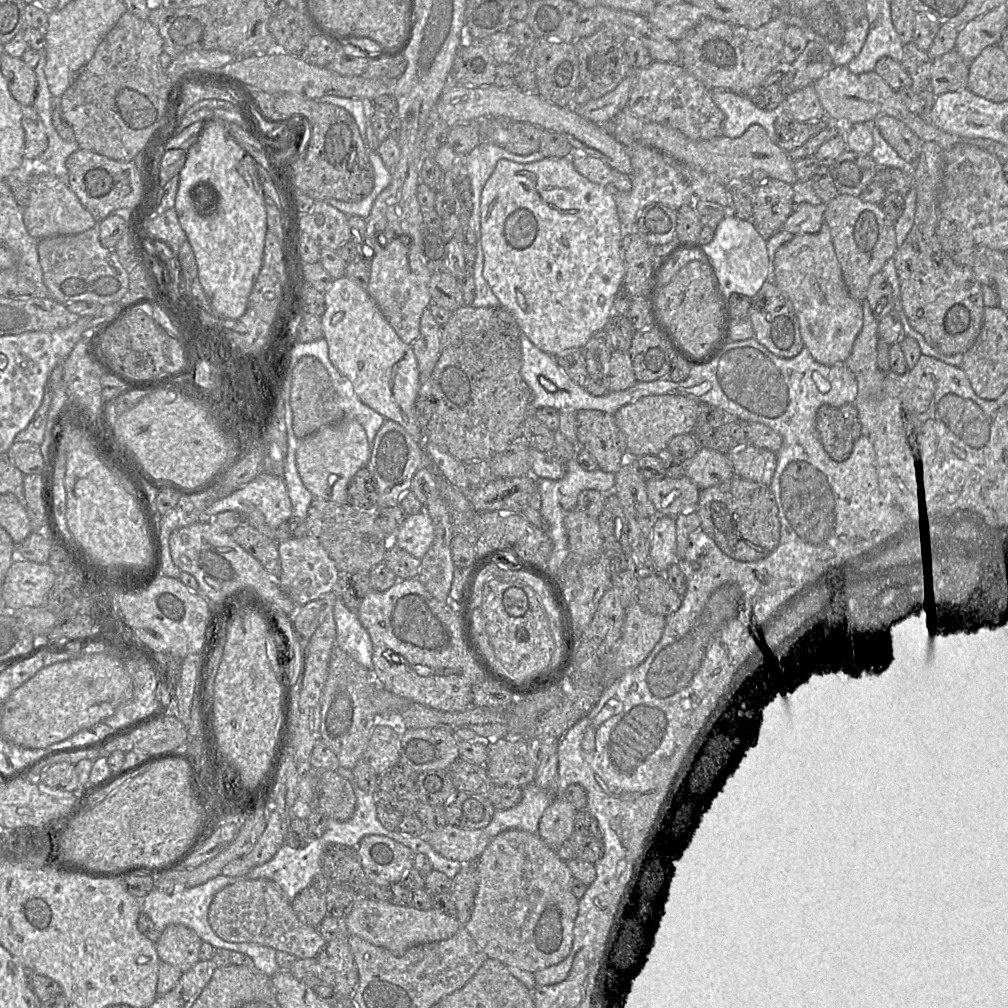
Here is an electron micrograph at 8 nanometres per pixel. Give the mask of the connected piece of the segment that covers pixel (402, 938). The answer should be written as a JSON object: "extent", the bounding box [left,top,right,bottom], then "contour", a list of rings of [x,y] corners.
{"extent":[345,897,464,957],"contour":[[[358,897],[345,921],[350,935],[383,947],[398,957],[413,946],[449,939],[464,926],[456,917],[450,917],[434,908],[418,910],[412,906],[397,906],[387,901],[372,901],[365,897]]]}

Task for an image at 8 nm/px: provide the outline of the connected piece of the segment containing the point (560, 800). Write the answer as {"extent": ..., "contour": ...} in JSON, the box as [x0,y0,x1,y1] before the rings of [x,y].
{"extent":[538,795,575,849],"contour":[[[557,795],[545,809],[538,826],[538,835],[553,849],[568,842],[575,830],[575,807],[563,797]]]}

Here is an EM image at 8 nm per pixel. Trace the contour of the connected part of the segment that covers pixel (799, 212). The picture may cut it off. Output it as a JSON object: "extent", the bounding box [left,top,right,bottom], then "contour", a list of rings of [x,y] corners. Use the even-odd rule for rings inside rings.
{"extent":[782,202,825,233],"contour":[[[807,202],[796,204],[784,222],[782,230],[792,233],[816,233],[824,223],[825,204],[812,205]]]}

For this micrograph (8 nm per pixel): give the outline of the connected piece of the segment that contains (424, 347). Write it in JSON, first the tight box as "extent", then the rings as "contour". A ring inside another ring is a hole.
{"extent":[411,308,441,385],"contour":[[[429,308],[425,309],[421,316],[419,336],[411,345],[417,359],[420,385],[430,379],[439,359],[441,328]]]}

